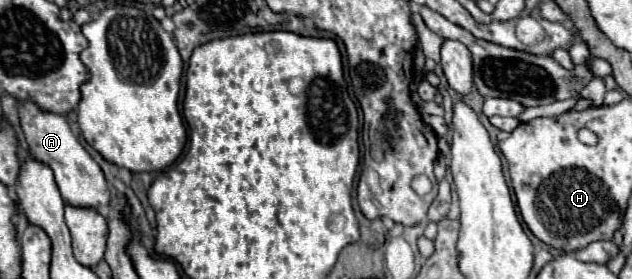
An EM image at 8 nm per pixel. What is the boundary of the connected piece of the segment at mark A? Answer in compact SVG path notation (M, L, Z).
M20 103L20 125L26 135L30 153L36 161L48 165L60 189L64 203L72 207L104 207L110 203L110 191L100 165L88 155L72 133L68 121L56 113L42 113L34 103Z

